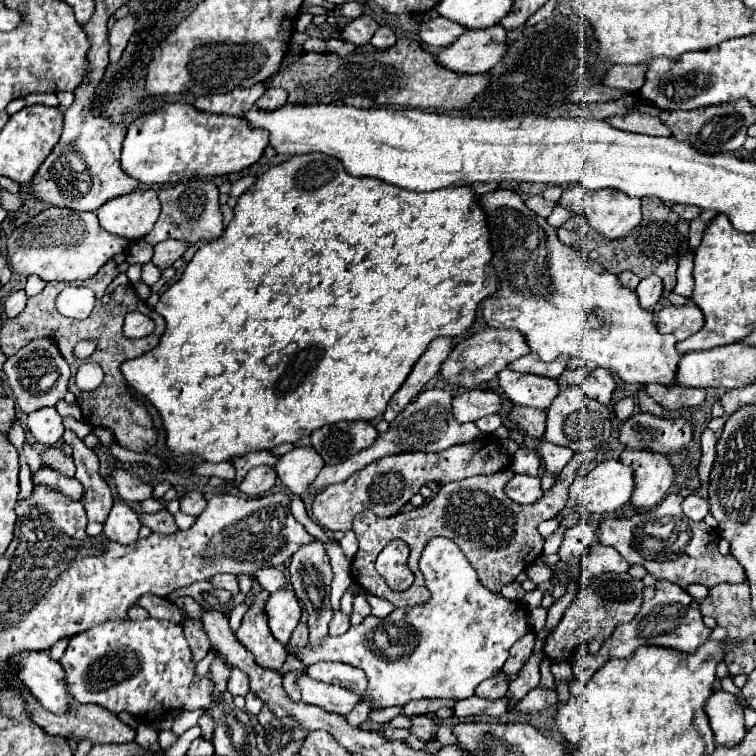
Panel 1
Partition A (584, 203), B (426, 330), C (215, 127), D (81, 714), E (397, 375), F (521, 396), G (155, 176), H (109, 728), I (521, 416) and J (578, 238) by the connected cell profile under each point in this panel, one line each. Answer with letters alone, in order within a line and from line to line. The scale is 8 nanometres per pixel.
A
B E
C G
D H
F
I
J

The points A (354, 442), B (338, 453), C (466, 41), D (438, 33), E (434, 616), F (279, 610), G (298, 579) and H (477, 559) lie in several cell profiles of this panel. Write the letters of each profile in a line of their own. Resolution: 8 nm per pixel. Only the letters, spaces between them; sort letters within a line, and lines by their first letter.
A B
C
D
E
F
G
H

